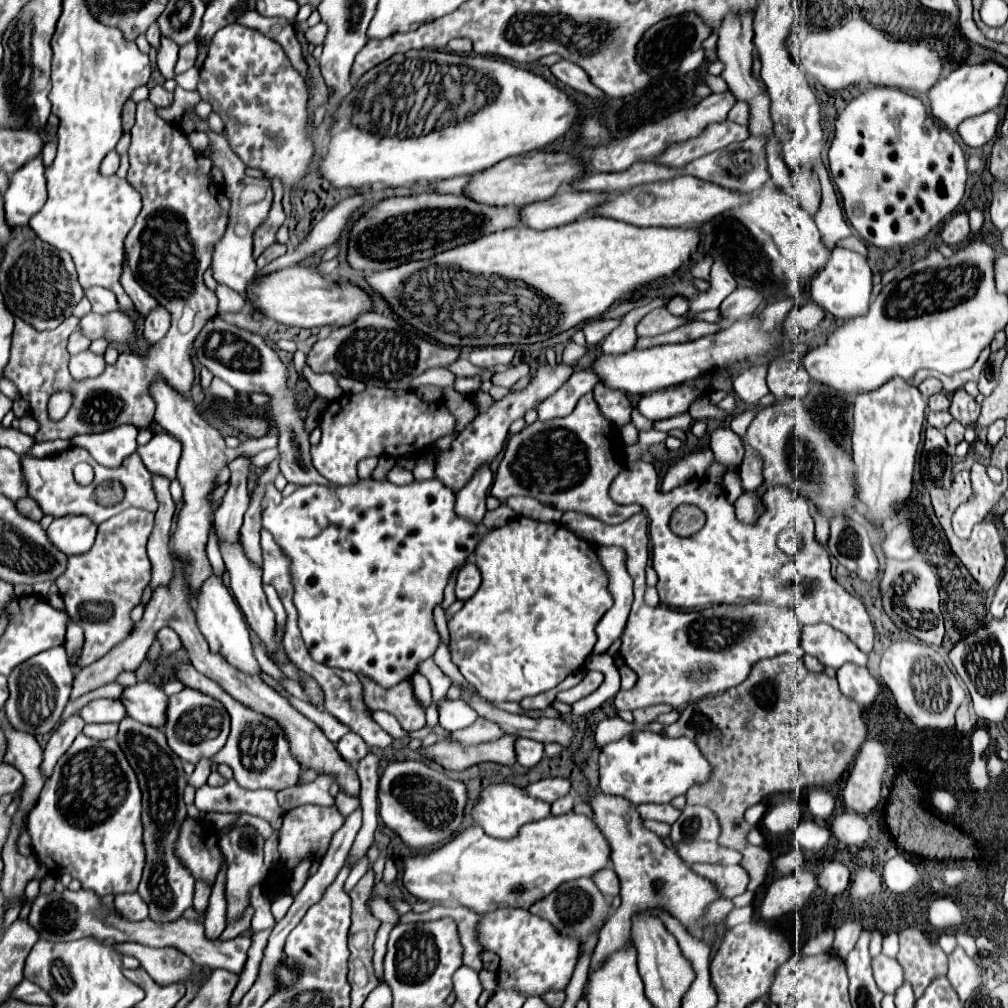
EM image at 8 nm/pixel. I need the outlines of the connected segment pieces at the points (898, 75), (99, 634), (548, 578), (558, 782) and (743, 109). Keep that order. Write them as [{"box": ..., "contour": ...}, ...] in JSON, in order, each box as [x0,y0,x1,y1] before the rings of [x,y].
[{"box":[794,19,942,93],"contour":[[[864,19],[798,39],[794,55],[796,65],[802,71],[806,69],[810,75],[814,75],[826,89],[844,89],[850,83],[868,81],[872,85],[902,87],[926,93],[942,75],[942,59],[928,45],[888,41]]]},{"box":[56,509,154,669],"contour":[[[144,509],[122,511],[120,515],[104,521],[98,527],[98,537],[96,537],[96,543],[90,551],[86,551],[84,555],[70,555],[68,557],[66,573],[56,579],[58,593],[64,599],[64,605],[66,605],[70,619],[74,623],[80,623],[86,633],[86,641],[82,647],[80,659],[76,663],[78,669],[94,663],[96,659],[106,655],[114,645],[118,645],[124,637],[130,635],[130,631],[134,627],[134,623],[130,621],[130,611],[140,603],[142,591],[150,583],[150,563],[148,563],[148,555],[146,555],[146,543],[152,533],[152,527],[154,527],[154,513],[144,511]]]},{"box":[448,517,612,701],"contour":[[[516,517],[512,523],[506,523],[504,527],[484,533],[480,545],[476,547],[474,557],[476,557],[476,565],[482,573],[482,585],[476,591],[476,595],[472,599],[468,599],[464,603],[464,607],[448,621],[448,631],[450,631],[452,661],[454,661],[454,665],[458,665],[460,673],[476,687],[476,691],[488,701],[520,701],[524,697],[538,695],[542,691],[556,687],[564,677],[578,671],[580,667],[584,667],[588,655],[592,653],[592,649],[596,645],[596,631],[594,631],[596,623],[612,607],[612,595],[608,593],[608,573],[600,565],[594,545],[580,539],[570,529],[562,527],[560,523],[544,523],[544,521],[536,521],[530,517]]]},{"box":[526,777,572,803],"contour":[[[548,777],[548,779],[528,785],[526,791],[528,791],[528,795],[532,795],[536,799],[542,799],[546,803],[554,803],[556,799],[560,799],[572,791],[572,783],[566,777]]]},{"box":[728,101,749,125],"contour":[[[736,101],[729,111],[728,120],[740,125],[747,125],[749,120],[749,106],[744,101]]]}]

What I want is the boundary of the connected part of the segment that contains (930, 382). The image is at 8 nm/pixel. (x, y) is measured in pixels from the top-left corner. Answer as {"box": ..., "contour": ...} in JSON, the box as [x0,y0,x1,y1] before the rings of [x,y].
{"box":[918,377,942,397],"contour":[[[928,377],[928,379],[924,379],[924,383],[918,385],[918,389],[920,389],[920,393],[922,393],[924,397],[930,397],[930,395],[942,391],[942,381],[936,379],[936,377]]]}

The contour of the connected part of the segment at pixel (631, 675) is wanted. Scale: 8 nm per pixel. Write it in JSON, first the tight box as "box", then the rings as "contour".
{"box":[618,665,638,689],"contour":[[[628,665],[618,667],[618,671],[620,671],[620,679],[622,679],[622,689],[632,689],[636,685],[636,679],[638,679],[636,673]]]}

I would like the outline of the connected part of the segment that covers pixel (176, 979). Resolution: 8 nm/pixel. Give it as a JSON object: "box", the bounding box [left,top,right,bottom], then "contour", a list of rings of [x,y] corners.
{"box":[112,943,194,985],"contour":[[[112,943],[112,947],[120,955],[132,955],[140,961],[140,965],[146,969],[146,973],[158,983],[158,985],[172,985],[172,983],[186,983],[190,975],[194,973],[194,963],[184,953],[164,947],[154,949],[142,943]]]}

